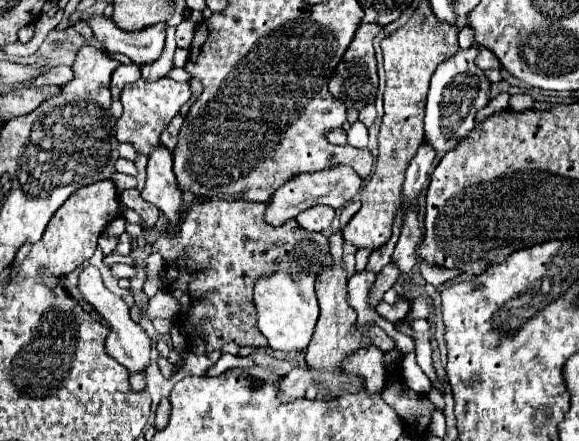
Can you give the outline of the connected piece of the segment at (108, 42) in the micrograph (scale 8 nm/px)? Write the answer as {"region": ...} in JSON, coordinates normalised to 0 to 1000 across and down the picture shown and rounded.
{"region":[[[159,36],[152,54],[183,113],[211,118],[231,145],[273,136],[287,100],[287,54],[269,54],[238,73],[214,73],[180,36]]]}

